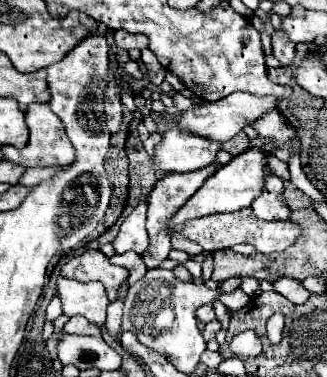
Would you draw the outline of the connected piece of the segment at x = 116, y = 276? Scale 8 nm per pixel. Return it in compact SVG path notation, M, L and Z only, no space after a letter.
M85 250L85 254L69 258L69 262L61 268L61 276L79 282L99 280L105 286L109 300L115 300L119 286L127 280L129 272L123 266L113 266L101 250Z

